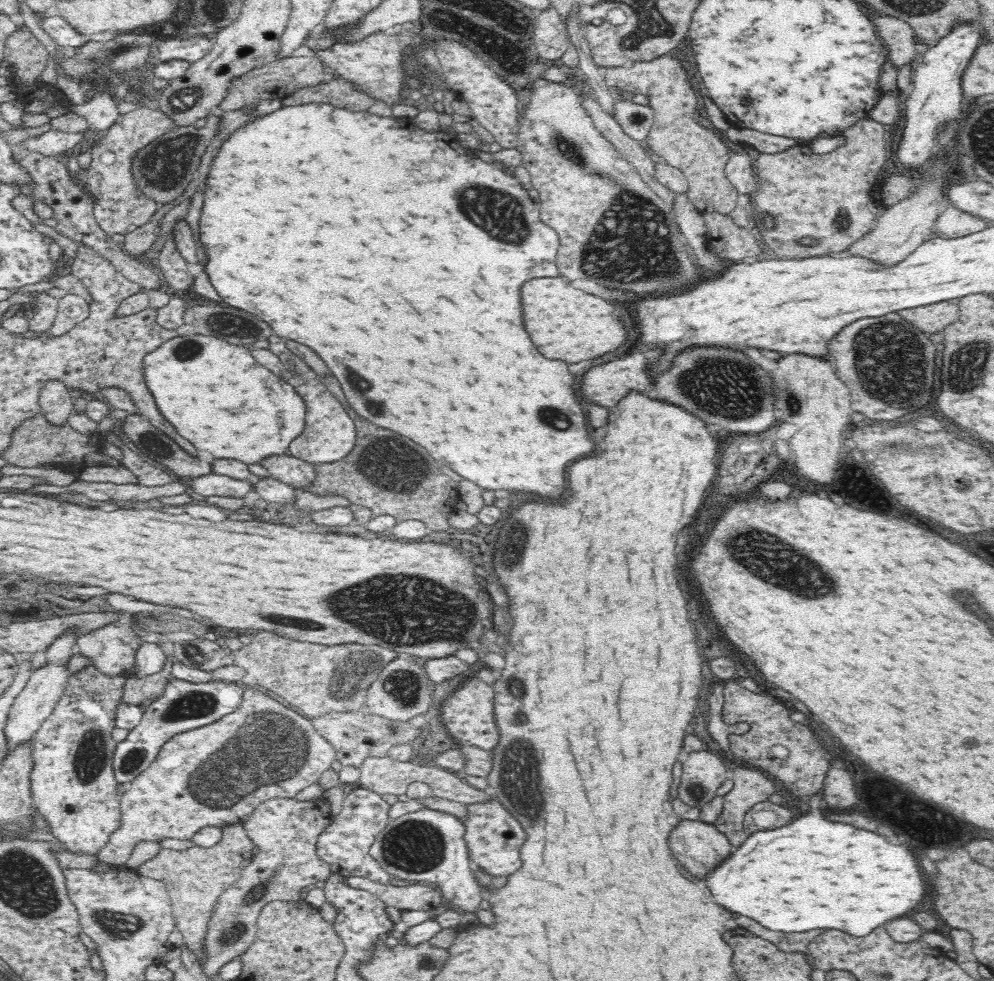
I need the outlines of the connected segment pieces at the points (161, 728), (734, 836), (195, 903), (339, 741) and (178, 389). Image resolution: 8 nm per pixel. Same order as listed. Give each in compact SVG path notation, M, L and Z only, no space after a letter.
M173 677L169 679L161 696L150 701L143 709L143 717L138 726L129 732L124 741L117 743L113 756L113 772L119 784L127 785L142 770L146 770L157 759L162 745L175 734L212 724L218 718L234 712L243 700L243 690L236 683L194 683Z
M750 766L736 767L730 771L734 784L723 796L722 812L714 825L734 846L738 846L744 834L743 822L746 813L755 805L764 802L776 792L773 778Z
M236 824L224 827L220 842L214 846L193 845L186 850L161 847L154 856L138 865L136 870L141 875L160 880L167 886L177 930L184 936L184 942L195 960L202 956L202 942L216 900L240 878L242 869L252 860L252 848L252 839L242 825Z
M336 712L319 715L310 719L312 726L328 744L334 747L336 758L342 766L360 768L366 757L386 757L392 744L404 744L416 739L421 728L412 728L408 722L390 722L386 718L364 714L364 712Z
M196 333L176 335L144 356L142 375L162 416L198 450L210 452L213 458L233 458L247 465L256 464L268 456L286 454L290 442L304 430L304 399L290 384L260 366L250 350L221 338Z

